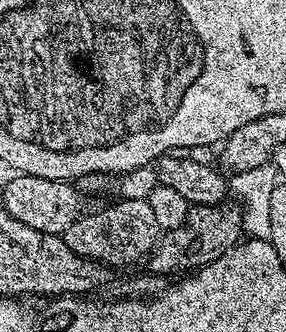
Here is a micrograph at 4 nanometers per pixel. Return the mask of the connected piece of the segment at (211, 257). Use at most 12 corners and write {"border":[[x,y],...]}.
{"border":[[240,205],[192,207],[158,237],[148,273],[181,276],[243,238]]}

